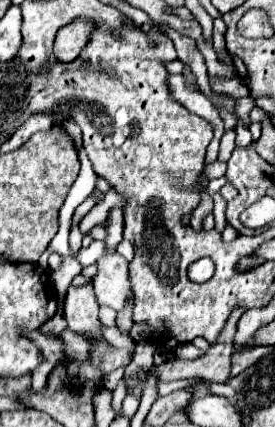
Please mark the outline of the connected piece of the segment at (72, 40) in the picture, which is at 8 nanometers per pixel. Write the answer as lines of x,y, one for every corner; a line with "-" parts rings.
73,22
59,29
53,51
60,62
71,62
79,56
91,34
91,22

